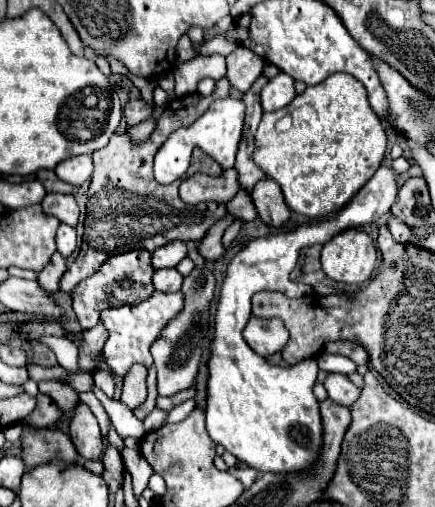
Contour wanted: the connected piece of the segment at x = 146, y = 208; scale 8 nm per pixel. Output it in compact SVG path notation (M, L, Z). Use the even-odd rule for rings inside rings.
M221 79L213 91L213 95L203 97L201 93L189 93L185 97L171 99L157 119L157 127L151 133L151 137L143 143L133 143L127 131L115 133L109 143L93 151L93 175L87 191L87 217L85 217L85 233L83 233L83 245L81 253L73 261L73 265L65 271L61 281L61 291L71 293L71 289L83 281L85 277L91 277L105 259L111 255L127 253L131 249L145 249L153 253L157 247L167 245L171 241L183 241L197 245L201 239L209 233L209 229L225 217L227 209L219 203L199 203L189 205L179 199L179 185L183 179L177 179L175 183L161 185L153 177L153 155L161 147L161 143L167 139L167 135L179 127L191 125L199 115L203 115L209 105L217 99L227 99L231 91L231 85L227 79Z

